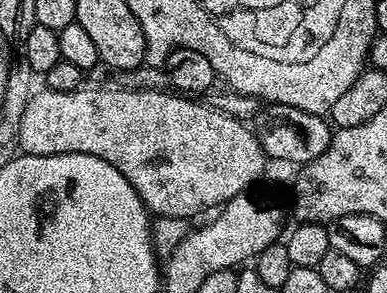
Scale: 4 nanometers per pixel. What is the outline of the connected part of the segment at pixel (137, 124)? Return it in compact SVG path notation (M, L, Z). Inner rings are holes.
M83 87L69 93L39 89L27 101L24 115L20 115L17 148L32 157L61 153L96 155L96 159L112 163L132 183L147 210L159 217L193 219L205 209L217 210L247 192L268 164L262 144L247 122L232 119L232 115L216 111L209 103L201 105L201 100L174 91L104 91L100 87Z

